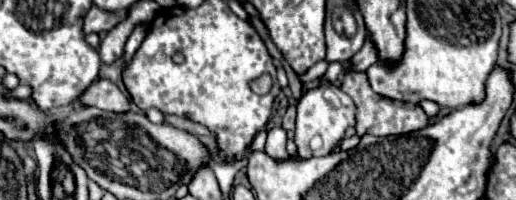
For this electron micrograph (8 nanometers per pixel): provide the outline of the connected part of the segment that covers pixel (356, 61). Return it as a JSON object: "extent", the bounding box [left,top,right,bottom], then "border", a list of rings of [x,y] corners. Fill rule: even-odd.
{"extent":[350,38,378,72],"border":[[[366,38],[364,46],[360,48],[360,52],[350,58],[350,64],[354,66],[354,70],[362,70],[362,72],[364,72],[364,70],[368,70],[376,60],[378,60],[376,44],[372,44],[372,40]]]}

